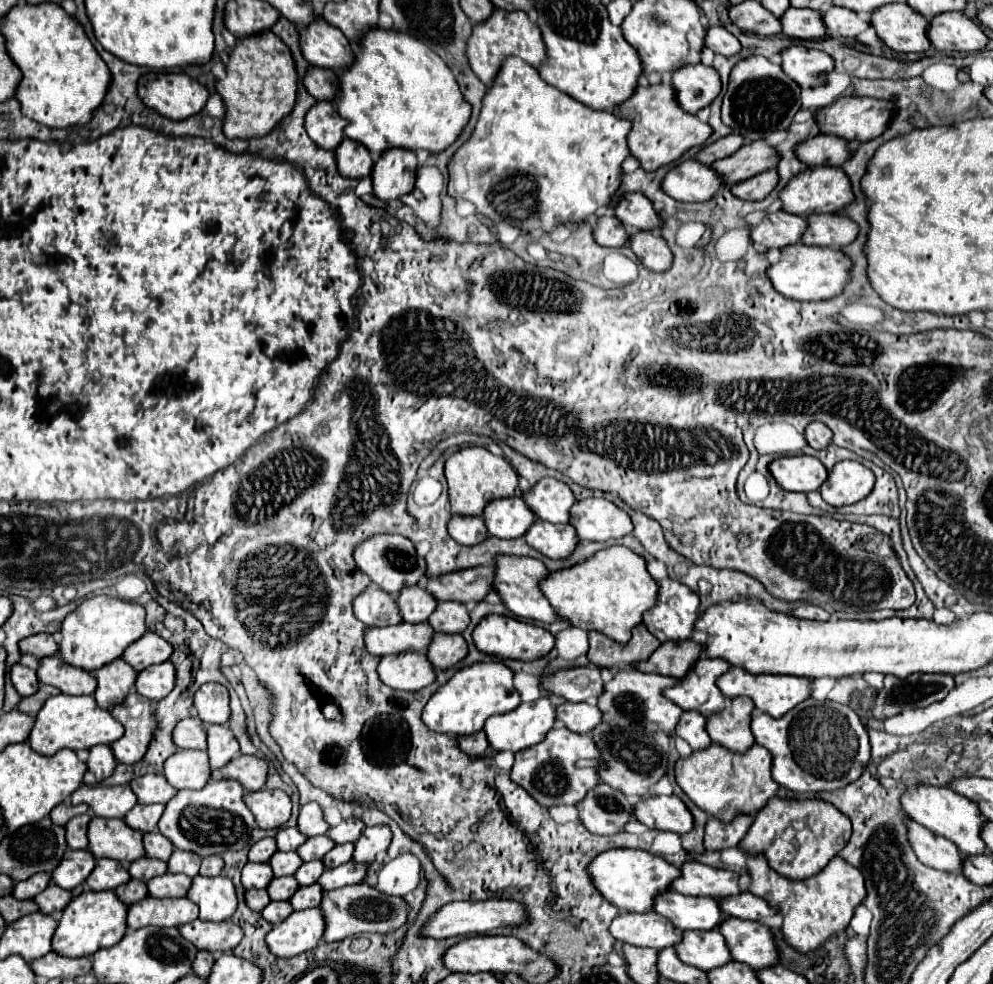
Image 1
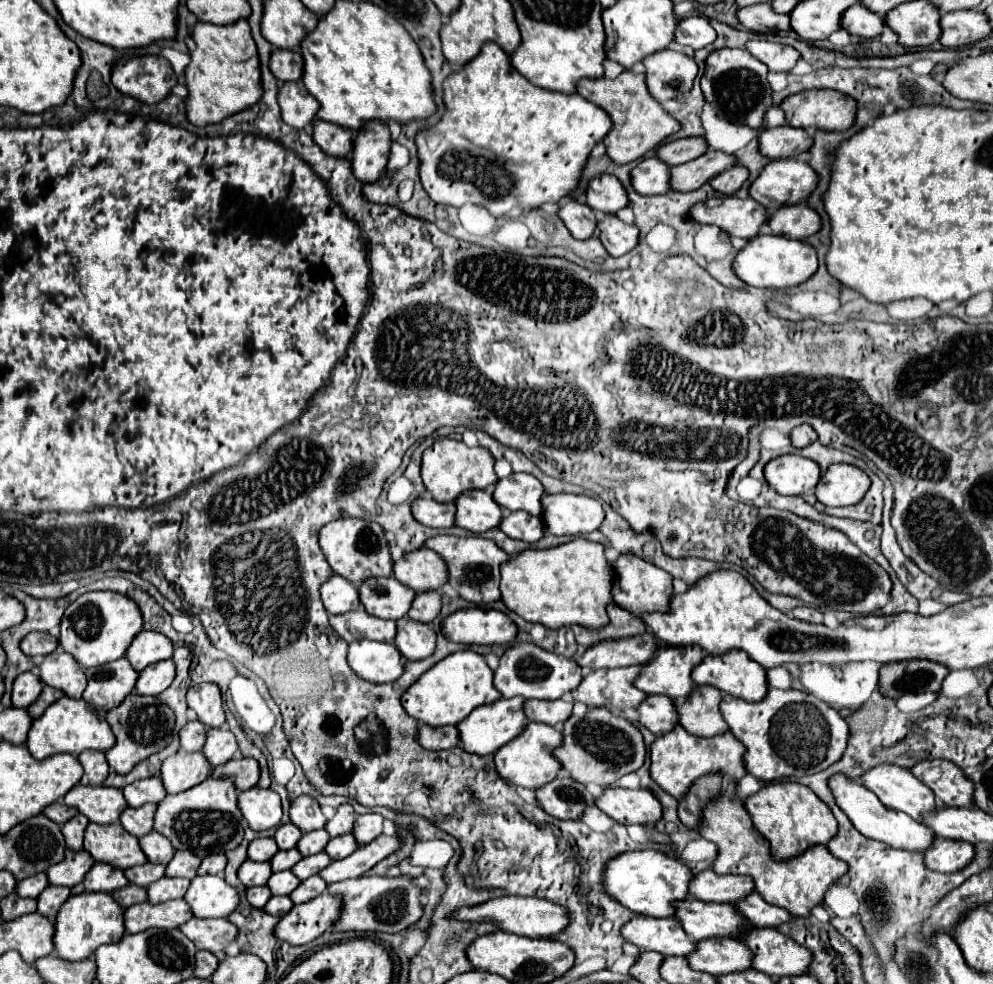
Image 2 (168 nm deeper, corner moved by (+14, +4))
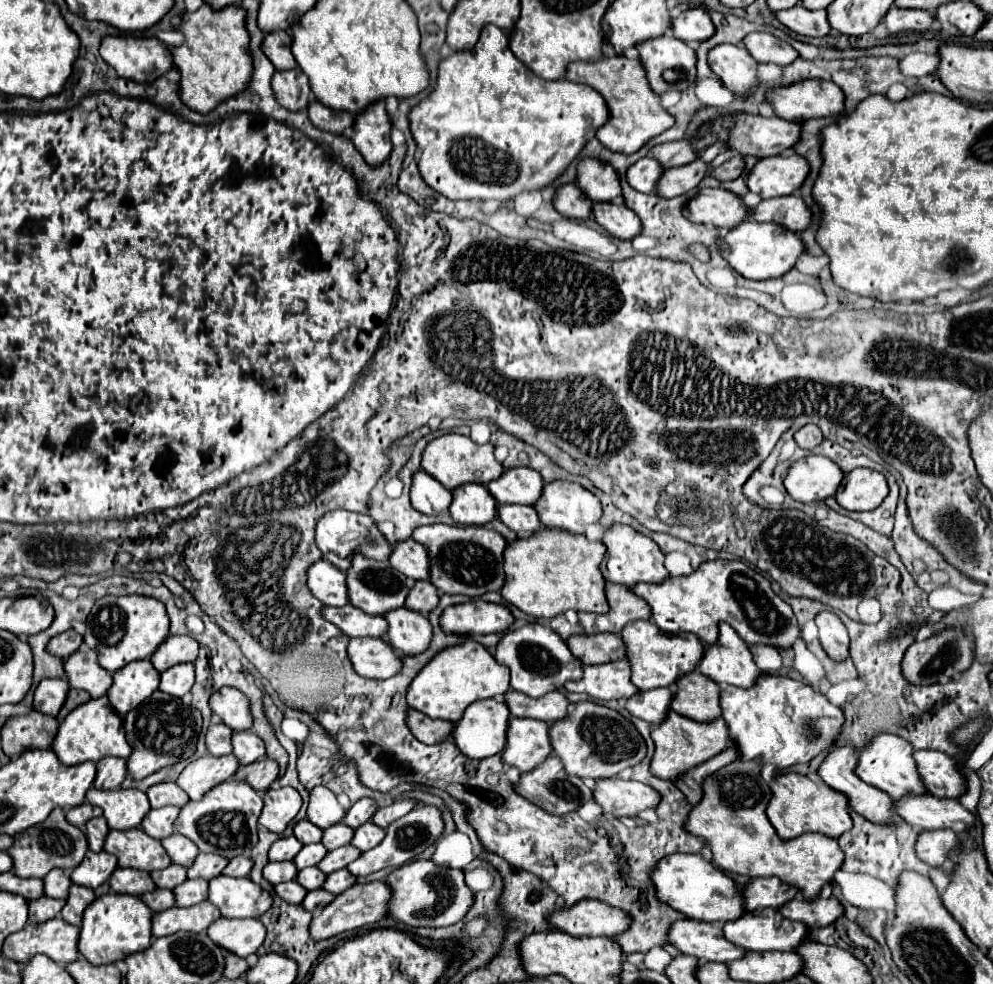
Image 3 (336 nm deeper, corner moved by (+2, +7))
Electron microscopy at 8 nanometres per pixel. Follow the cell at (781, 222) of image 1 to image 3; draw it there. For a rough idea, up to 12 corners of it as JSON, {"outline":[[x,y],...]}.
{"outline":[[700,189],[688,201],[692,223],[734,229],[748,217],[726,189]]}

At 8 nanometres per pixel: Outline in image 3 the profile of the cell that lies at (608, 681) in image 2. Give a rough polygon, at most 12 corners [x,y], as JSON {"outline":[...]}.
{"outline":[[626,659],[584,665],[564,685],[592,699],[628,699],[638,689]]}

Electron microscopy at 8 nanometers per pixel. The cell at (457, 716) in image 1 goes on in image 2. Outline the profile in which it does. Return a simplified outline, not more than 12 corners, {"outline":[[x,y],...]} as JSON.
{"outline":[[460,650],[402,696],[426,726],[502,698],[484,656]]}

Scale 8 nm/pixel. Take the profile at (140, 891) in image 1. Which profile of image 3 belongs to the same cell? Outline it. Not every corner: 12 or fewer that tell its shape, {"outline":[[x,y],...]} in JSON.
{"outline":[[154,889],[140,897],[154,913],[170,909],[176,899],[170,889]]}

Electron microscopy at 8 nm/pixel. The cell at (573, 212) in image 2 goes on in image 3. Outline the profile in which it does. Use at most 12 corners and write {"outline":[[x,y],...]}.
{"outline":[[574,183],[560,185],[554,209],[568,219],[588,219],[592,201]]}

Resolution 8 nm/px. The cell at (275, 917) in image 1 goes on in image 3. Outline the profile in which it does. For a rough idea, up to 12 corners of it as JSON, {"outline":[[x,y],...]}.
{"outline":[[324,889],[310,891],[302,907],[314,913],[332,903],[336,895]]}

